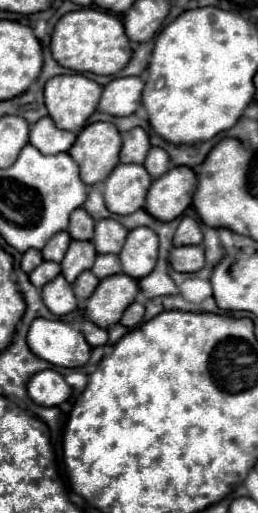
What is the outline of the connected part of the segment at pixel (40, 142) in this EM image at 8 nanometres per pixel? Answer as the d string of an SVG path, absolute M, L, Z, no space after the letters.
M49 116L41 118L37 124L31 126L29 144L35 146L41 154L59 154L67 152L75 140L73 132L59 130Z

